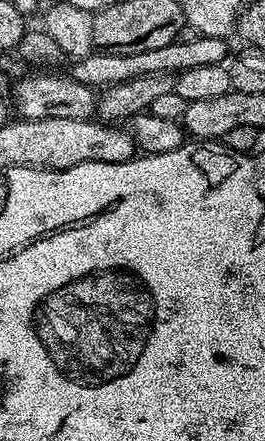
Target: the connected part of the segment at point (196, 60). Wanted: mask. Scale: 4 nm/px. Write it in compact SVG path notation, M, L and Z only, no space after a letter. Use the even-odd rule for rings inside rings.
M199 37L190 43L174 40L166 43L166 47L158 47L154 51L138 51L138 55L114 55L93 51L85 57L77 57L71 62L70 75L78 83L86 83L86 87L103 91L109 85L126 83L130 79L138 79L138 75L154 75L155 73L171 73L190 71L190 67L210 67L223 65L228 53L229 42L222 37Z

